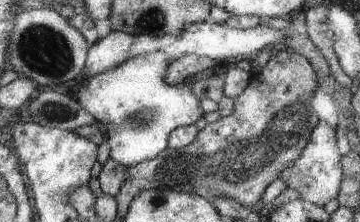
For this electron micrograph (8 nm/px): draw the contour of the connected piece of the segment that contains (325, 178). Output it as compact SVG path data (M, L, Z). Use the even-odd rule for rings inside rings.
M320 121L310 135L309 144L301 157L284 169L281 177L289 182L290 188L299 191L300 198L320 206L326 206L332 198L338 198L340 194L343 181L342 159L343 156L338 148L336 127L334 128L328 122Z

